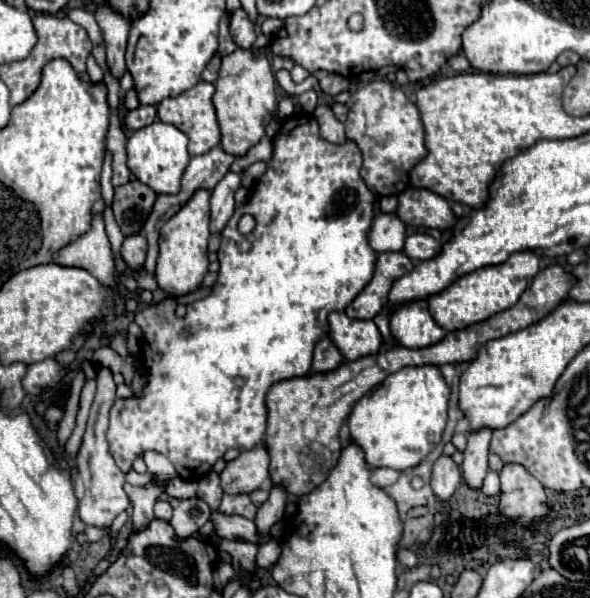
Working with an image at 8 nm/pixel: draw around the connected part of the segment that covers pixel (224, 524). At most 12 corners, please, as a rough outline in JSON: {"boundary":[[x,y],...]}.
{"boundary":[[211,511],[215,535],[259,543],[255,523]]}

